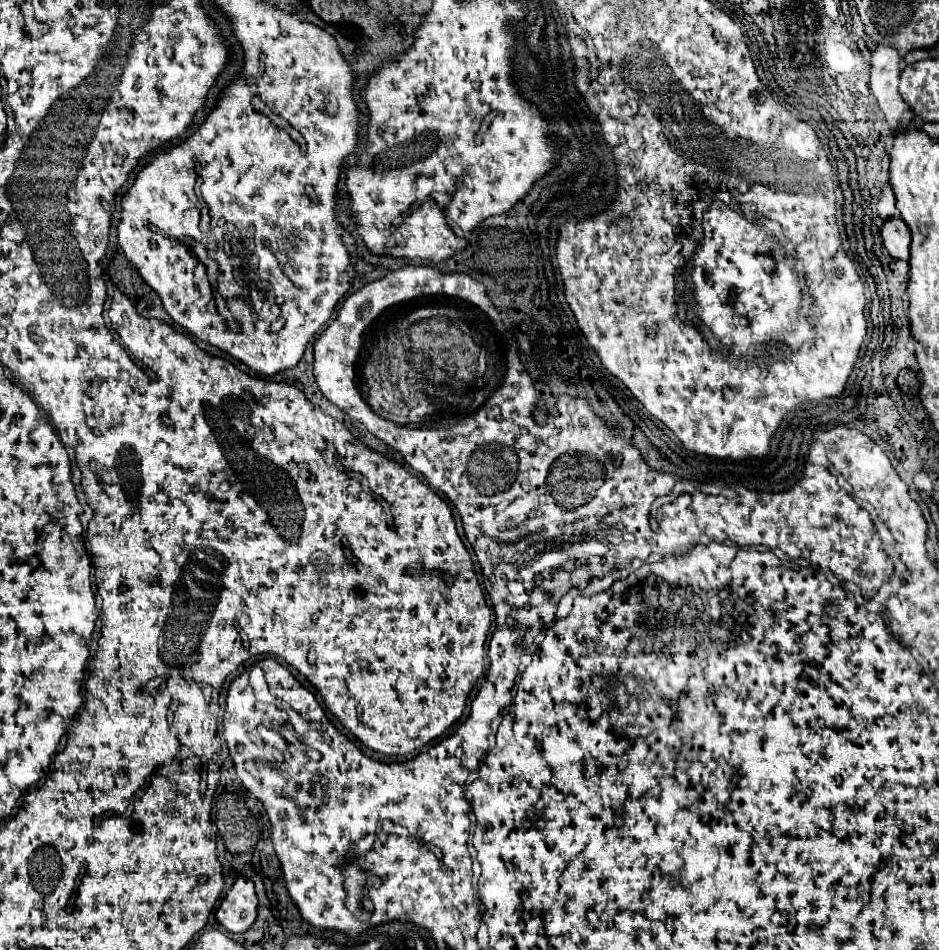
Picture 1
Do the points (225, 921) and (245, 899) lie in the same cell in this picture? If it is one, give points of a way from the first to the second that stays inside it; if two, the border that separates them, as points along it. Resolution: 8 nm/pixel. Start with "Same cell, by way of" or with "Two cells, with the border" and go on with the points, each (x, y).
Same cell, by way of (238, 911)

